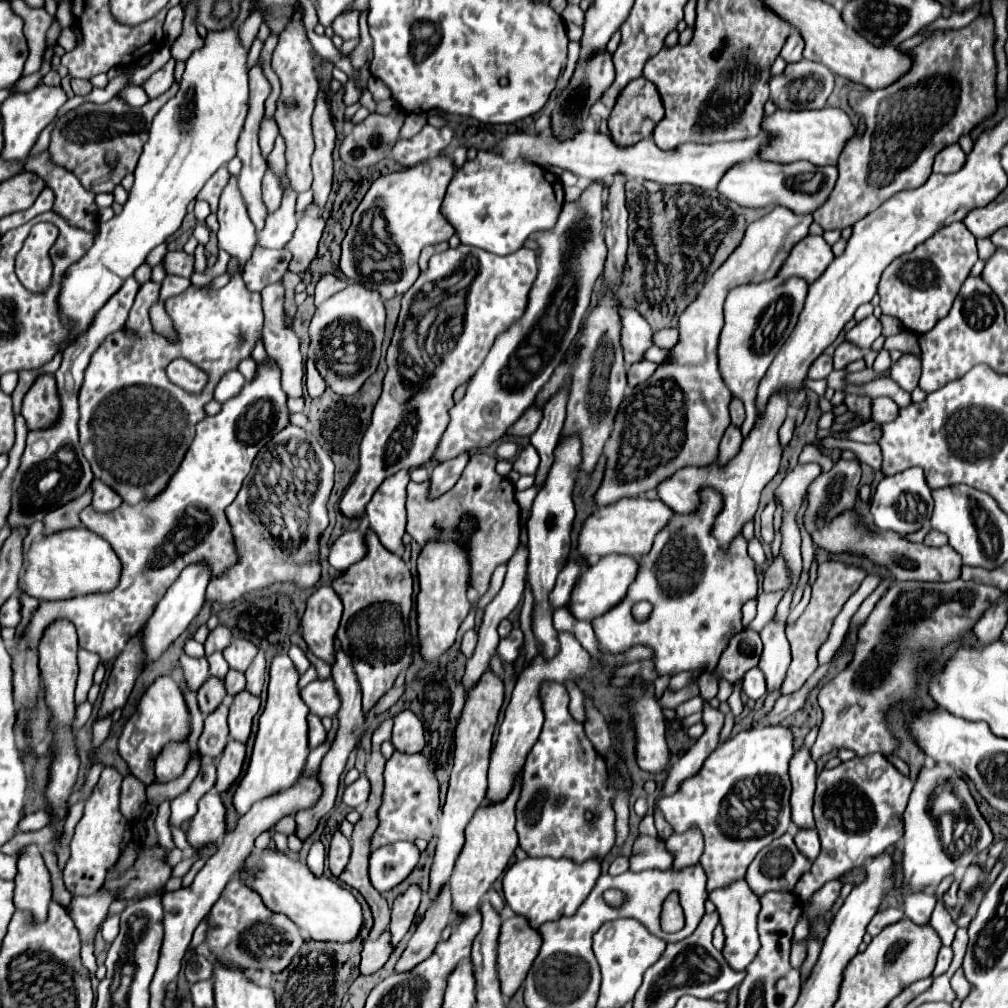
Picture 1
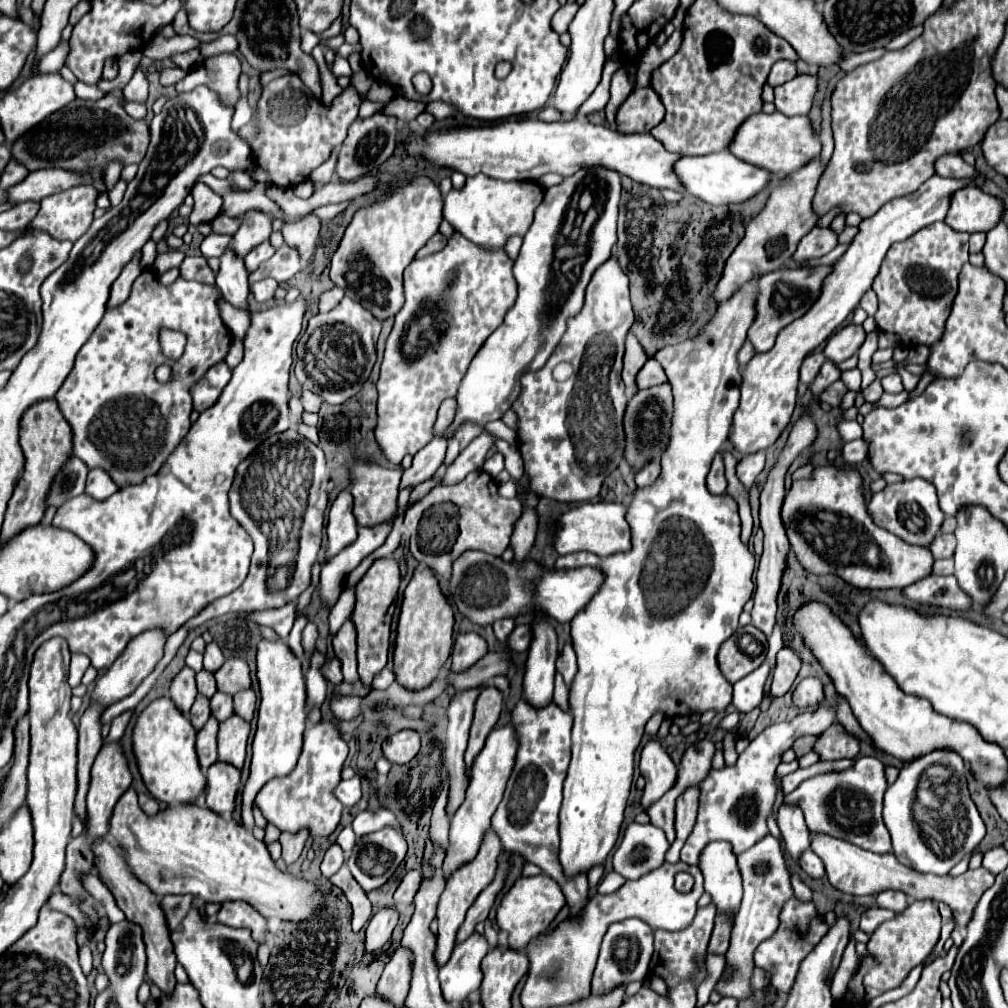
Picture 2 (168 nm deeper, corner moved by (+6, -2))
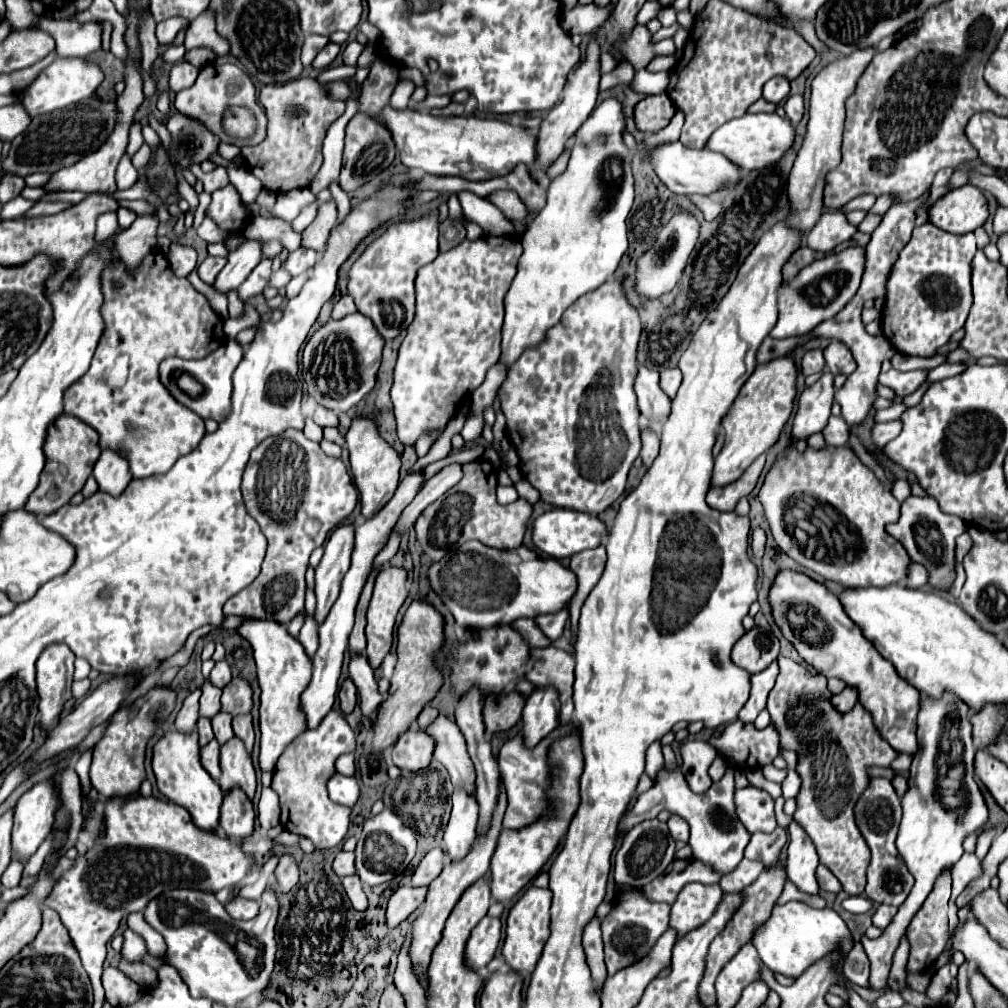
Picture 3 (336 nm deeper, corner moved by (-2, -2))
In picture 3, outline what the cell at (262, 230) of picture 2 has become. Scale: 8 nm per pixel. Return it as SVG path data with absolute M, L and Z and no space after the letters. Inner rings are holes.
M245 240L237 250L229 252L227 264L219 272L217 282L213 282L213 288L227 296L231 290L237 290L247 280L247 276L259 262L261 262L261 242Z

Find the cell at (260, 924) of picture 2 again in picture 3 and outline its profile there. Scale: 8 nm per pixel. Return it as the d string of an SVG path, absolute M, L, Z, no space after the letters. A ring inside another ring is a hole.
M235 896L233 900L229 900L225 904L225 908L231 914L231 918L235 918L235 920L251 920L259 912L259 902L257 900L249 900L249 898Z

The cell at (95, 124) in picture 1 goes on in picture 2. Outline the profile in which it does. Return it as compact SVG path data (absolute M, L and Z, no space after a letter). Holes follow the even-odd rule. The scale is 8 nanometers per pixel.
M121 90L107 92L101 100L89 102L75 98L65 108L57 110L33 130L23 134L13 146L11 154L27 166L27 170L63 168L73 172L85 172L93 168L105 170L111 162L139 164L149 144L147 120L131 118L121 106Z

